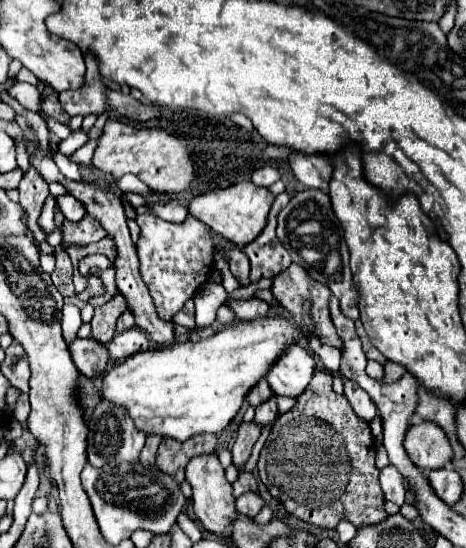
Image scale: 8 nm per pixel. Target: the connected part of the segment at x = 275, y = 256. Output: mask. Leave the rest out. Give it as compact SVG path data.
M282 193L274 199L270 217L268 217L268 225L264 227L264 231L244 247L244 253L250 259L250 283L256 283L262 277L276 277L278 273L282 273L284 269L288 269L288 265L292 263L290 253L286 251L286 247L278 241L276 237L276 215L280 213L282 207L286 207L290 201L288 193Z

